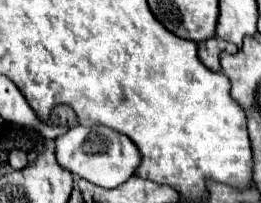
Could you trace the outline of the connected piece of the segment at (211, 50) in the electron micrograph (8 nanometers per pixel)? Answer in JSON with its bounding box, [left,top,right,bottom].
[198,36,238,72]

